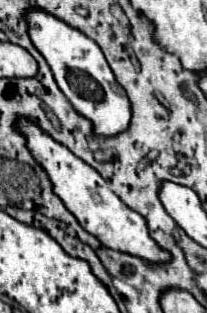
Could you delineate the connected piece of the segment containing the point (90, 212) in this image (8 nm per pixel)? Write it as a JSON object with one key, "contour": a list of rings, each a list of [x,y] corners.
{"contour":[[[20,119],[18,127],[26,135],[28,147],[32,151],[32,155],[38,159],[38,163],[50,175],[50,181],[54,183],[54,193],[62,199],[62,203],[78,219],[78,223],[88,233],[92,233],[104,247],[110,247],[114,251],[140,257],[140,259],[144,259],[150,265],[162,265],[162,263],[168,263],[172,259],[172,253],[166,251],[166,249],[162,249],[150,237],[146,219],[140,213],[136,213],[130,207],[126,207],[110,191],[108,183],[100,177],[100,173],[96,169],[92,169],[88,163],[84,163],[82,159],[78,159],[68,147],[64,147],[58,141],[50,139],[50,135],[46,135],[36,123]]]}

